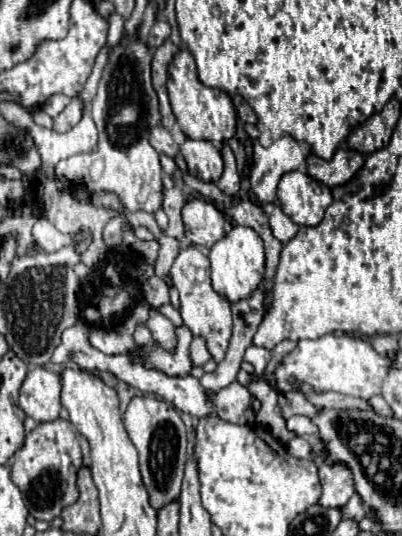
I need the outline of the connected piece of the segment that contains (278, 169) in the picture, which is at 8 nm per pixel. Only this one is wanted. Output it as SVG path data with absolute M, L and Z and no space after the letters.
M283 136L275 140L269 148L253 142L253 168L251 168L251 190L261 204L277 200L277 184L283 174L297 170L305 162L301 146Z

